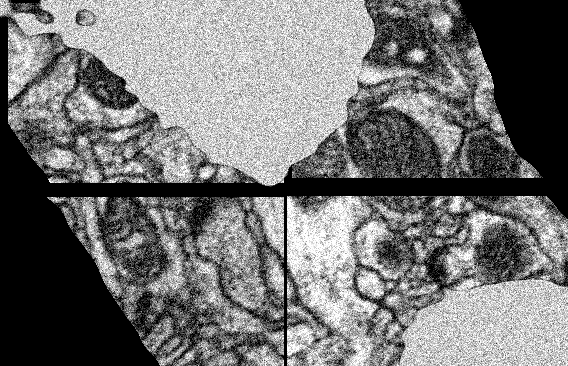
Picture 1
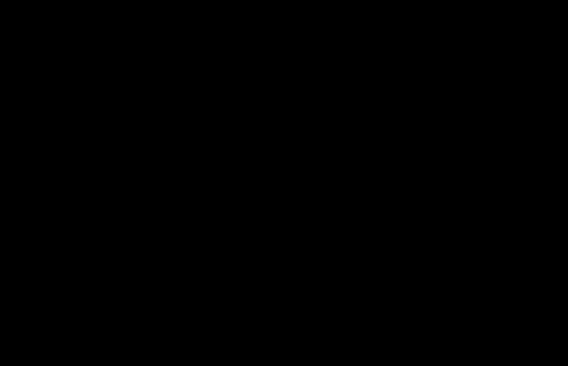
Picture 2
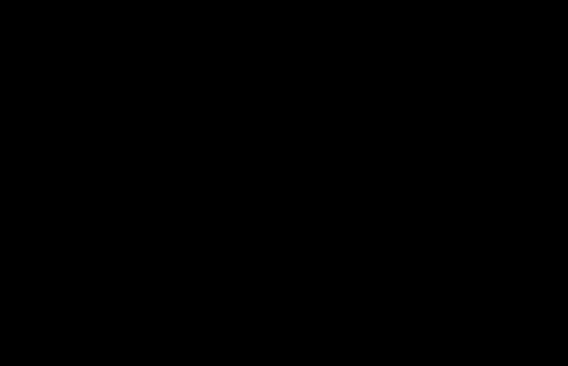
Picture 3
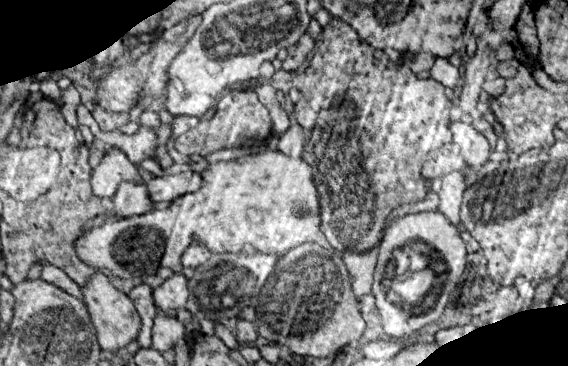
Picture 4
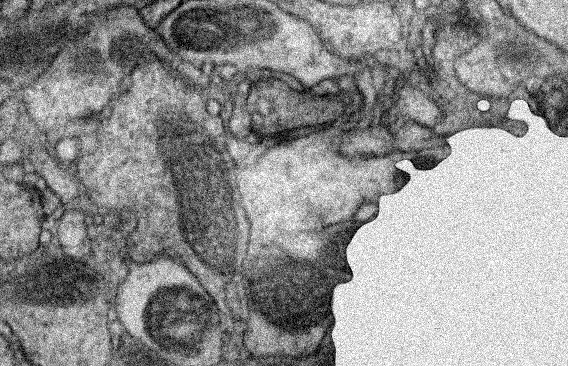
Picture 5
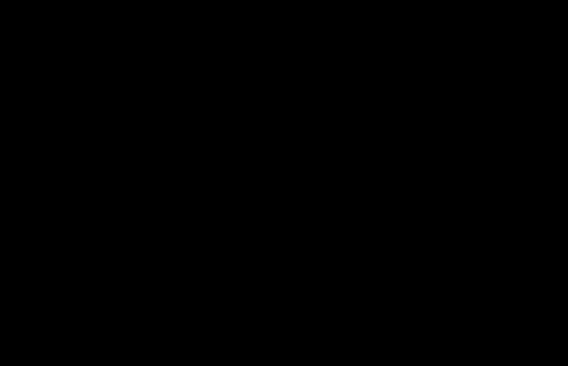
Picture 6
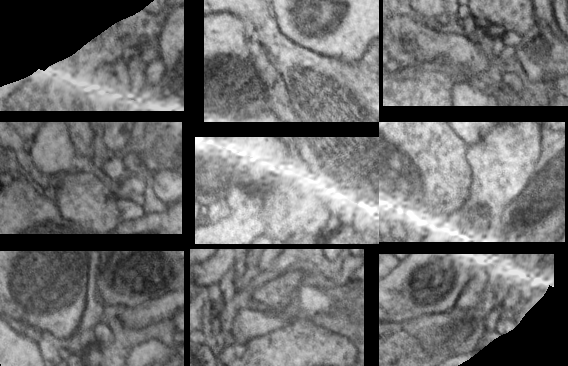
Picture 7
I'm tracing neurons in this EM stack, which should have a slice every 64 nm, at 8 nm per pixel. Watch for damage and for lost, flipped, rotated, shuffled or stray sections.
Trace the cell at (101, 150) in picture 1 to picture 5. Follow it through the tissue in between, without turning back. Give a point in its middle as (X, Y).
(153, 14)

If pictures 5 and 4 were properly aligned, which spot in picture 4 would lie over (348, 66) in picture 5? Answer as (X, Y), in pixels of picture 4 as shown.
(155, 114)

